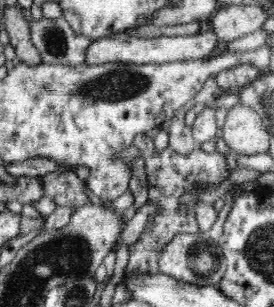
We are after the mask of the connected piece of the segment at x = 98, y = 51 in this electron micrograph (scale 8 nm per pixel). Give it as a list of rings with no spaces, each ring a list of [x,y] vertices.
[[[205,27],[196,35],[187,37],[111,37],[90,42],[85,55],[85,63],[105,64],[110,62],[156,64],[184,60],[202,60],[207,55],[214,55],[218,40],[212,29]]]

